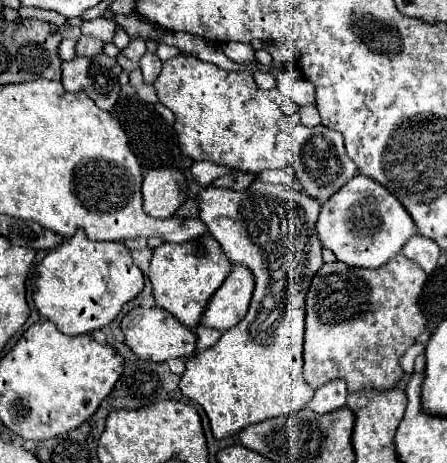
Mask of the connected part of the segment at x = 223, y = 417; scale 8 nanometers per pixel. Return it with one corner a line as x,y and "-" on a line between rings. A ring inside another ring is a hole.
253,180
245,192
209,186
207,190
197,192
195,200
199,206
199,218
221,244
229,260
233,264
247,266
255,276
255,292
245,320
231,330
225,330
215,346
185,360
187,370
179,380
181,392
203,406
209,416
213,436
221,440
241,432
249,424
257,424
275,416
291,416
303,410
313,396
313,388
303,380
303,324
307,288
315,272
323,266
321,242
315,232
321,204
315,202
315,206
299,206
291,200
291,186
267,184
261,180
-
257,326
275,326
275,338
265,338
265,344
257,342

